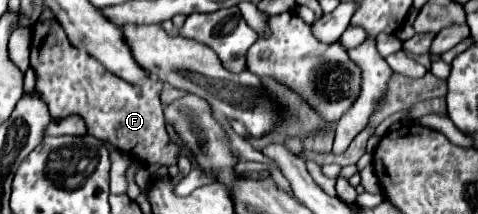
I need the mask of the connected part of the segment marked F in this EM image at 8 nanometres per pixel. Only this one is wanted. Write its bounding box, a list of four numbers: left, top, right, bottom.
[30,18,182,168]

